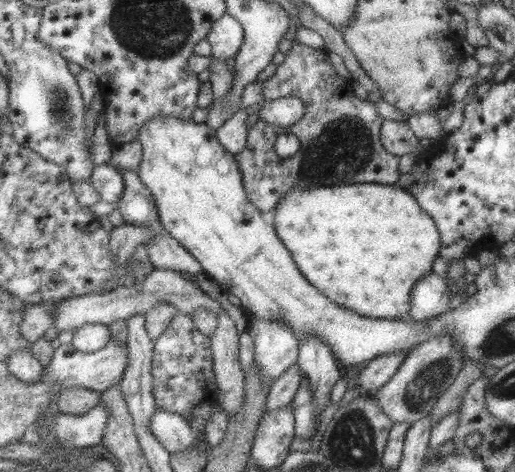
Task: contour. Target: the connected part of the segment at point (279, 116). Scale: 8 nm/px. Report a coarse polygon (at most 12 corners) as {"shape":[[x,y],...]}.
{"shape":[[295,96],[265,100],[258,125],[296,124],[304,103]]}

